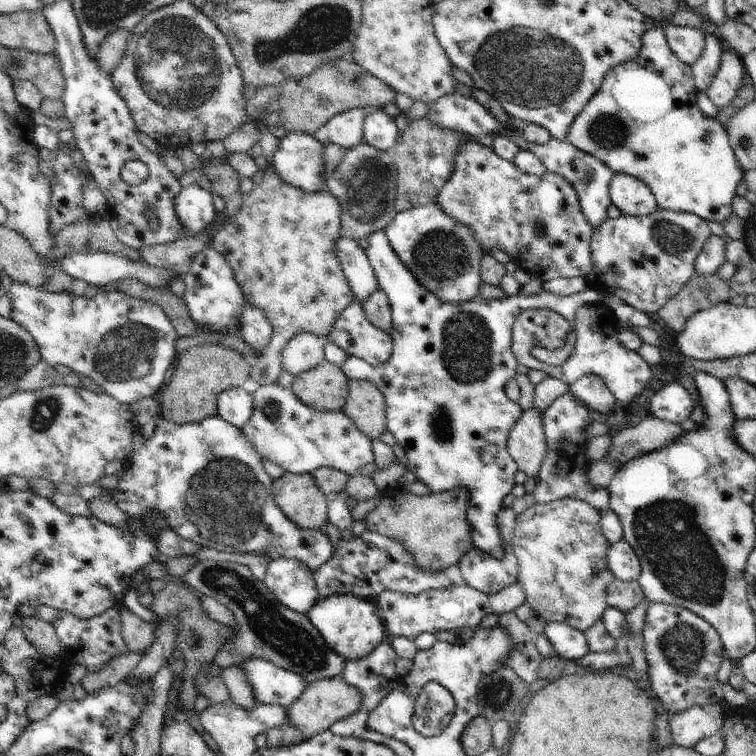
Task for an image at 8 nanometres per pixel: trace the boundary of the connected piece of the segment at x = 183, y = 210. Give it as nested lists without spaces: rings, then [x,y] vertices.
[[[197,184],[181,187],[174,200],[174,212],[186,228],[186,237],[205,234],[218,213],[214,209],[214,196],[211,191]]]

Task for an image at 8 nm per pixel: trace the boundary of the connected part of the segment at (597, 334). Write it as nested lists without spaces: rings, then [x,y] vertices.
[[[595,303],[592,305],[584,305],[576,311],[576,322],[573,328],[576,330],[576,343],[574,352],[570,354],[568,360],[562,366],[547,365],[536,359],[531,353],[532,338],[518,338],[516,336],[516,321],[514,321],[512,329],[512,352],[518,361],[518,364],[524,364],[529,369],[542,370],[546,372],[548,377],[554,377],[562,380],[566,384],[571,385],[579,378],[584,378],[588,374],[592,374],[596,378],[600,378],[612,392],[616,398],[618,406],[627,406],[634,400],[635,396],[639,396],[648,384],[650,378],[649,365],[646,363],[638,351],[628,350],[626,346],[622,346],[622,342],[618,340],[618,320],[611,313],[610,309],[605,307],[604,303]]]

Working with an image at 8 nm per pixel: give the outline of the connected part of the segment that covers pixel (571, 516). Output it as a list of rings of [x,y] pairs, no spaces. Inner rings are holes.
[[[570,497],[546,504],[535,503],[517,515],[511,542],[512,552],[518,560],[517,582],[524,586],[525,603],[532,609],[532,613],[544,618],[547,623],[566,622],[584,633],[597,620],[601,620],[603,612],[609,607],[606,592],[615,576],[607,567],[611,544],[601,532],[601,515],[588,502]]]

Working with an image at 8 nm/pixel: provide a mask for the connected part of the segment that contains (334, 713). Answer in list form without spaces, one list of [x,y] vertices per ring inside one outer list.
[[[341,676],[311,682],[302,692],[302,696],[290,708],[285,709],[285,714],[288,714],[288,722],[294,724],[306,736],[306,739],[314,734],[320,734],[324,730],[330,729],[337,721],[354,716],[362,708],[360,689],[360,687],[348,683]]]

